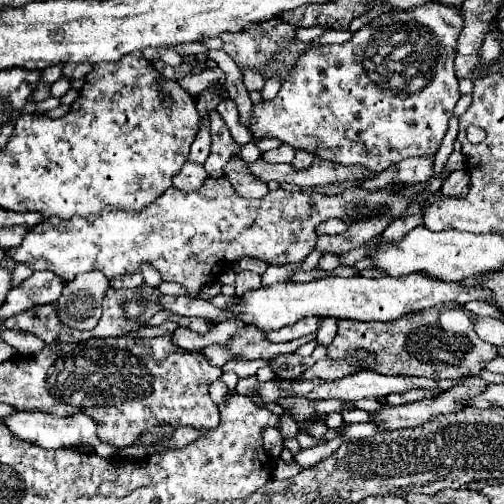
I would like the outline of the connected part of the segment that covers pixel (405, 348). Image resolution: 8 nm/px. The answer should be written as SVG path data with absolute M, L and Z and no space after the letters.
M445 304L437 306L437 310L423 310L417 314L405 314L393 322L345 322L339 320L339 330L333 342L327 346L329 358L345 358L353 350L369 350L377 354L377 366L367 366L369 370L375 370L379 374L389 376L425 376L433 380L461 380L473 374L479 374L487 362L491 362L497 356L497 348L489 342L483 342L475 332L475 320L477 316L463 310L457 304Z

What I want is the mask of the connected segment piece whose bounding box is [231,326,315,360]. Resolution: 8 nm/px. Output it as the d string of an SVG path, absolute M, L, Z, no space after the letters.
M247 326L245 334L241 334L241 338L237 338L237 342L233 342L231 356L239 354L247 360L255 360L255 358L269 360L269 358L273 358L277 354L283 354L283 352L295 352L299 346L315 340L315 334L307 334L307 336L301 336L299 340L279 342L279 344L267 342L265 338L267 336L265 336L263 330L259 330L257 326Z

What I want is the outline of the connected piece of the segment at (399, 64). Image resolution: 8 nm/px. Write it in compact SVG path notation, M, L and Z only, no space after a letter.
M429 2L383 14L357 30L349 42L319 46L303 54L291 76L281 84L275 100L261 100L253 106L253 118L247 128L253 136L279 138L297 150L313 150L321 158L345 166L359 164L369 172L381 172L413 154L429 154L429 150L439 148L461 96L453 68L457 30L461 30L459 8L443 4Z

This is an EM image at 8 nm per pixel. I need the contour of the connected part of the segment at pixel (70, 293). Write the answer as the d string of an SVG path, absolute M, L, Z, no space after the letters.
M101 272L79 274L77 280L67 282L57 300L57 314L61 322L77 330L93 330L99 320L99 284L109 282Z

